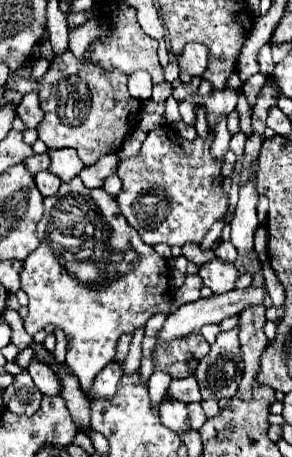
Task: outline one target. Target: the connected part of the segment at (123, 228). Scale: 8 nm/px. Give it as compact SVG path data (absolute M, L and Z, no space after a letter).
M79 178L63 182L57 196L45 198L39 240L39 248L23 260L19 274L21 290L29 296L25 330L31 336L47 324L65 330L65 366L79 378L83 394L89 396L95 374L113 360L119 336L133 334L159 312L171 314L169 264L127 226L111 194L103 188L87 189Z

